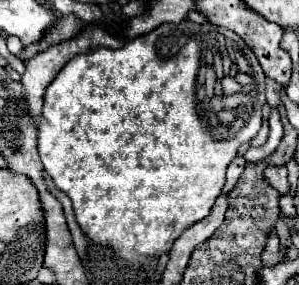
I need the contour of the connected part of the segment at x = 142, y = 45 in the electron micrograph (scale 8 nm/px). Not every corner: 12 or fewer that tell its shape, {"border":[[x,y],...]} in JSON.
{"border":[[229,29],[73,57],[37,149],[131,265],[211,213],[261,129]]}

